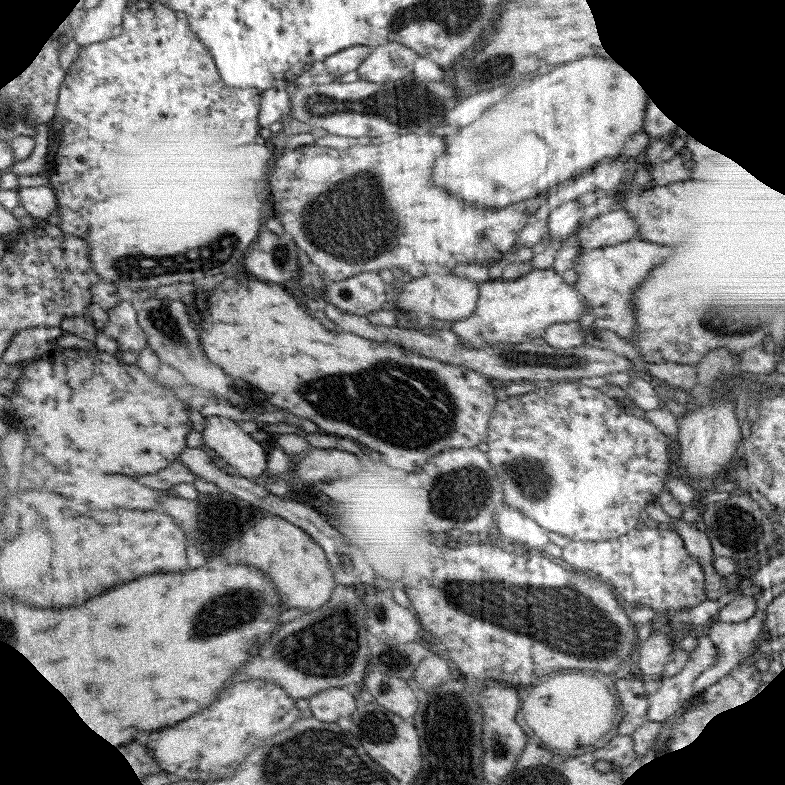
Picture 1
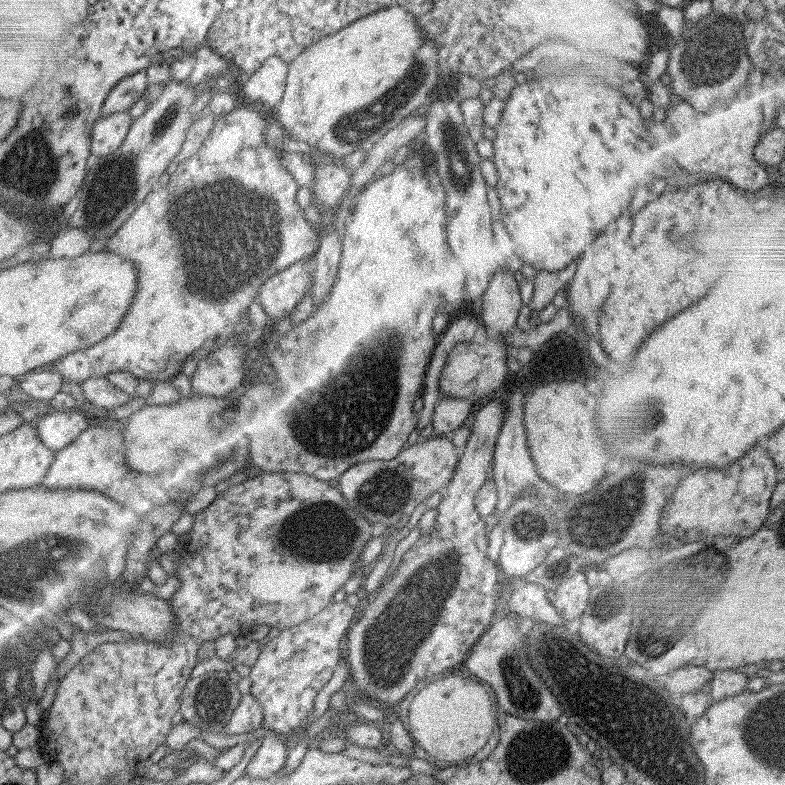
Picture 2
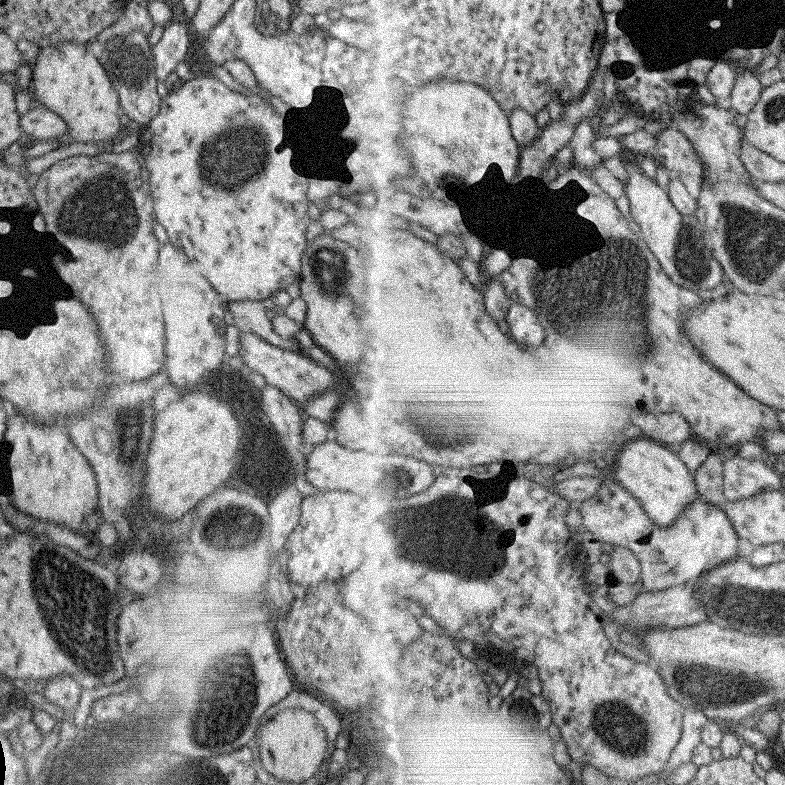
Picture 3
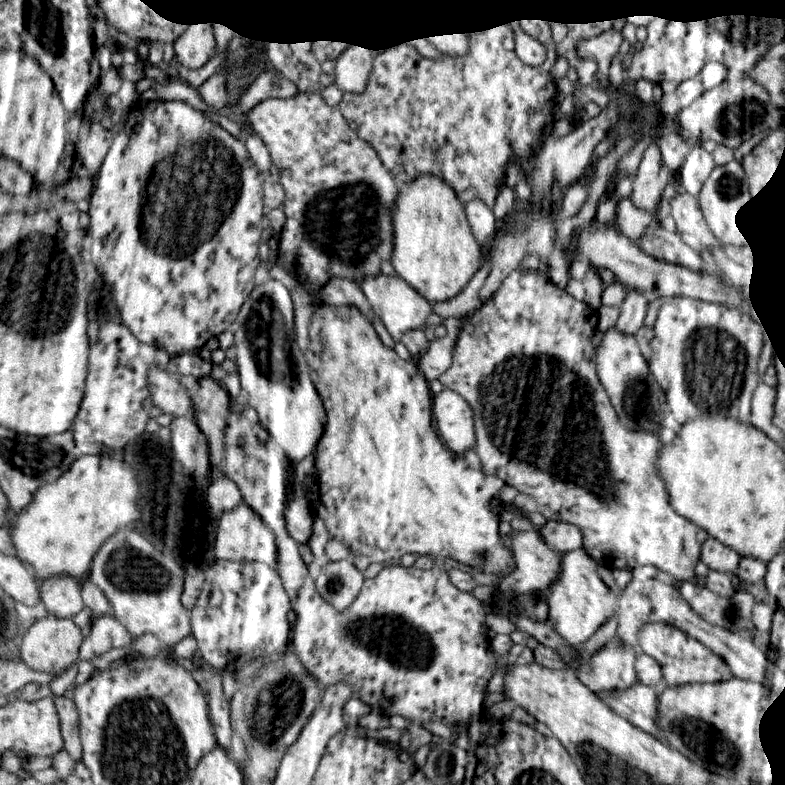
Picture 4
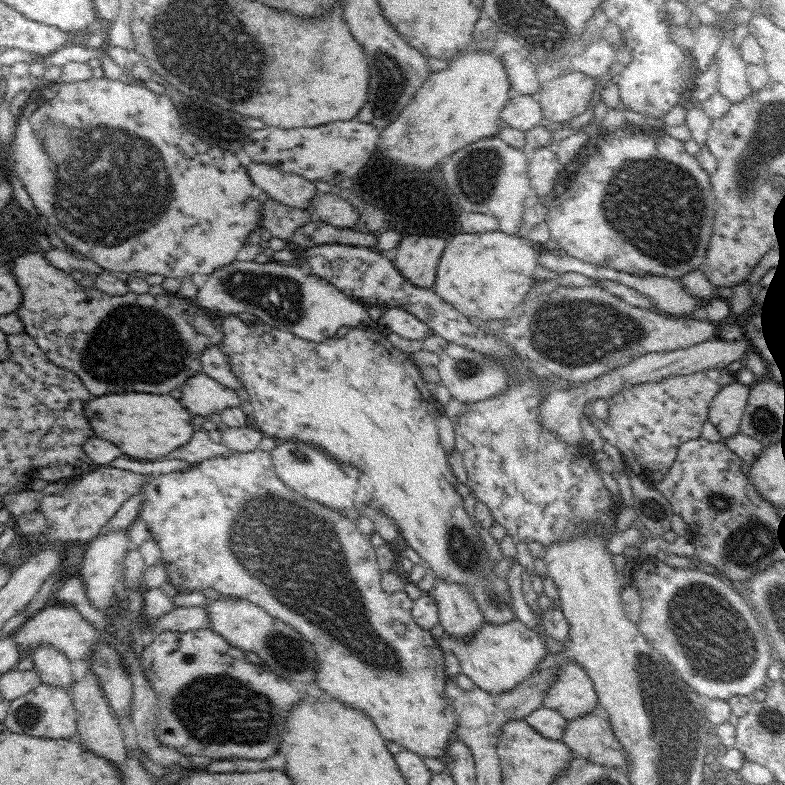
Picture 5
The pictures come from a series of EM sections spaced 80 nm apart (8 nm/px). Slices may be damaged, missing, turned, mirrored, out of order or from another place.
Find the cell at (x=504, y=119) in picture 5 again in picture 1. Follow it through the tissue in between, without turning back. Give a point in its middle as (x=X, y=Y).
(x=332, y=705)

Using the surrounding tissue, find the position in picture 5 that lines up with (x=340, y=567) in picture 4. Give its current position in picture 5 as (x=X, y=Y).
(x=441, y=365)

